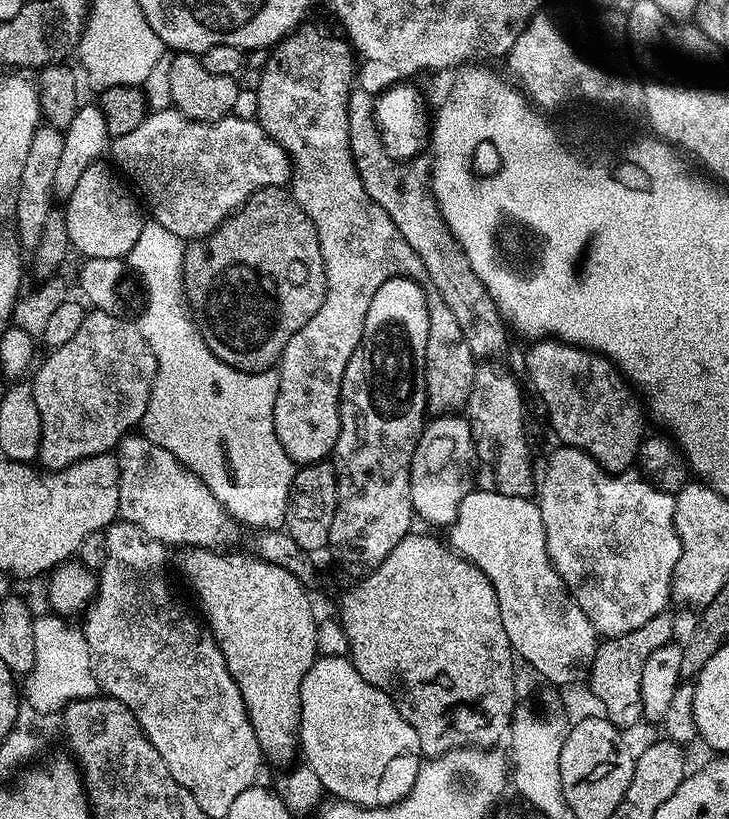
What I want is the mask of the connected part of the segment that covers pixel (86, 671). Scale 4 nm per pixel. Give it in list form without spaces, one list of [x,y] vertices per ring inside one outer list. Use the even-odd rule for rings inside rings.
[[[47,614],[34,618],[33,638],[34,638],[34,666],[32,671],[25,675],[25,684],[22,684],[22,696],[24,696],[29,706],[38,714],[44,716],[54,712],[63,711],[65,705],[72,700],[86,700],[92,696],[99,695],[99,680],[94,669],[94,657],[89,650],[83,631],[79,627],[72,627],[63,617],[56,614]]]

